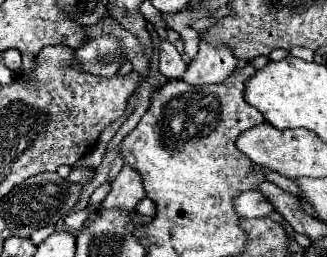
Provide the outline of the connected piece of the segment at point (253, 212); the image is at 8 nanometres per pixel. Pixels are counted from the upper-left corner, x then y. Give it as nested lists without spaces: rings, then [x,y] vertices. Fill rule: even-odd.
[[[250,190],[234,198],[234,210],[242,218],[262,218],[262,216],[268,216],[274,208],[260,192]]]

